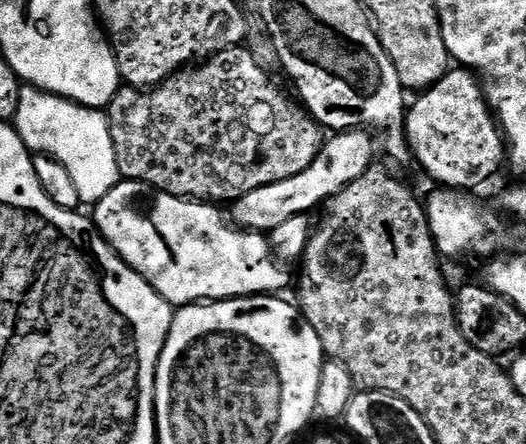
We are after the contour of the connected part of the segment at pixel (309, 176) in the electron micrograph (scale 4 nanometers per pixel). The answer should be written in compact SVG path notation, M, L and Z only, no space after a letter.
M363 128L332 133L319 149L319 155L315 157L313 164L305 168L305 172L297 172L297 176L289 176L289 180L277 180L277 184L250 190L234 199L235 225L244 230L270 232L293 216L310 215L315 205L318 207L326 203L327 199L353 184L353 180L360 178L366 170L372 169L371 157L375 154L375 146L371 143L370 136L372 137Z

